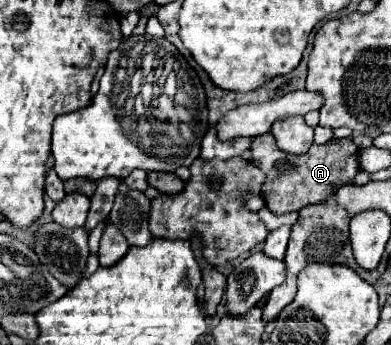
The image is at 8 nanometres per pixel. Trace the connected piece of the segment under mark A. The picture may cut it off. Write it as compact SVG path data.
M271 133L253 137L249 147L251 161L265 173L265 183L261 187L265 205L271 213L283 215L289 211L301 211L305 205L321 203L325 197L333 195L335 189L353 181L359 173L359 149L351 139L329 141L325 145L311 145L309 153L301 157L289 157L281 153L273 141Z

